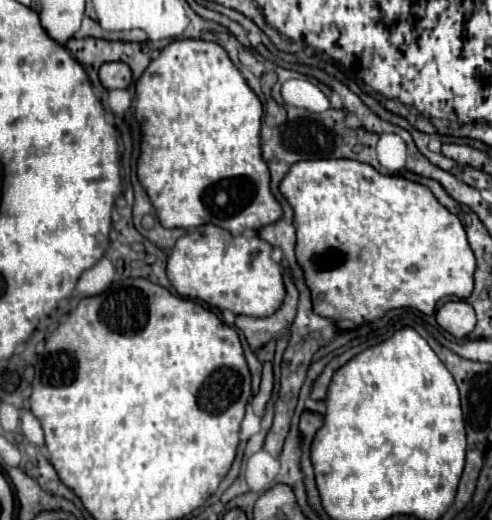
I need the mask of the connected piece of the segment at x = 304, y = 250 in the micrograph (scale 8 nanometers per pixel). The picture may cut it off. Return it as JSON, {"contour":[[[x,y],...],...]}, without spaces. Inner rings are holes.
{"contour":[[[301,160],[295,166],[291,166],[289,174],[283,178],[281,192],[295,210],[295,228],[297,228],[295,256],[297,256],[297,262],[303,266],[305,282],[311,288],[315,314],[331,318],[331,320],[351,320],[353,324],[365,324],[365,322],[373,322],[373,320],[385,316],[393,308],[413,308],[423,314],[433,314],[433,308],[445,296],[455,296],[459,300],[465,300],[471,296],[473,274],[475,274],[475,256],[467,242],[465,226],[457,218],[457,214],[449,212],[445,206],[439,204],[439,200],[427,186],[423,186],[419,182],[411,182],[401,176],[381,174],[371,164],[363,164],[357,160]]]}

